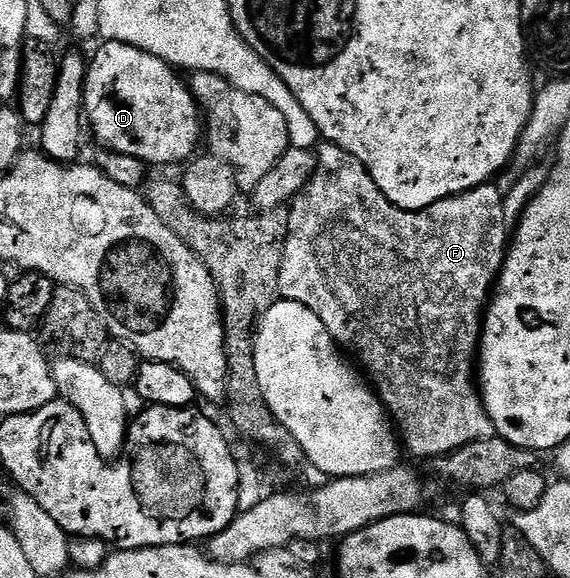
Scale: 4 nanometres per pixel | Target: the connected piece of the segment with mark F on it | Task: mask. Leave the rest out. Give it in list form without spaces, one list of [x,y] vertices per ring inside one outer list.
[[[322,144],[316,150],[316,165],[310,181],[301,187],[300,193],[290,206],[288,236],[278,273],[278,292],[285,301],[304,304],[304,308],[316,312],[316,316],[320,316],[324,328],[328,328],[335,343],[343,351],[351,350],[362,361],[361,369],[368,375],[369,385],[381,398],[405,449],[407,446],[412,453],[419,454],[426,460],[433,460],[452,453],[461,446],[472,444],[473,441],[488,440],[495,435],[494,424],[488,416],[486,405],[482,403],[480,386],[476,381],[476,359],[480,354],[486,307],[501,273],[502,263],[506,261],[507,249],[506,210],[502,207],[502,194],[494,184],[477,186],[463,194],[440,200],[423,210],[401,210],[382,195],[380,188],[376,188],[372,176],[366,171],[364,164],[356,160],[356,156],[344,152],[344,148],[339,146]]]

